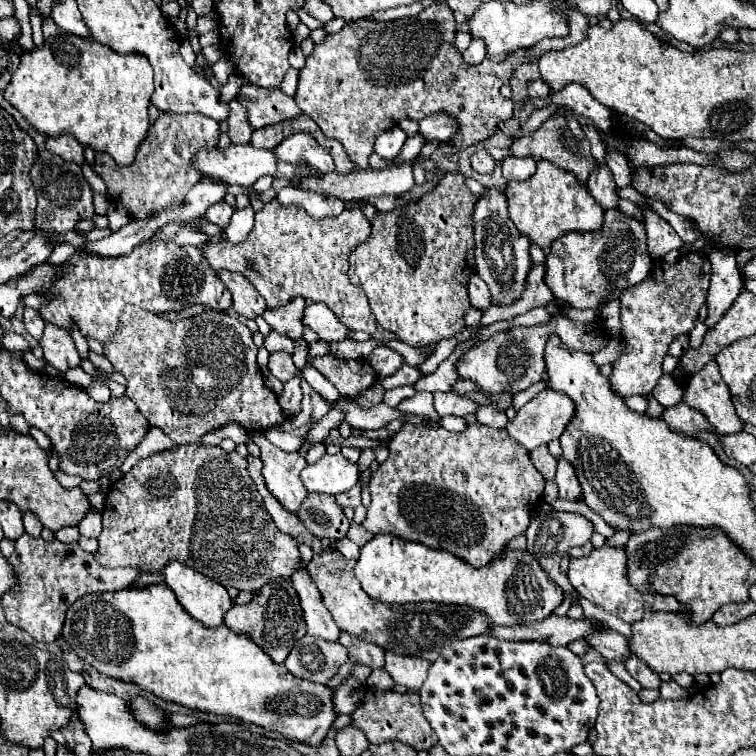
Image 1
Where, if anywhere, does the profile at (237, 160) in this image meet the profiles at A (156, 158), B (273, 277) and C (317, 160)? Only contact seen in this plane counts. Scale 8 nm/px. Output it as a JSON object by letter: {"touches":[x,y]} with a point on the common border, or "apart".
{"A":{"touches":[196,164]},"B":"apart","C":{"touches":[275,156]}}

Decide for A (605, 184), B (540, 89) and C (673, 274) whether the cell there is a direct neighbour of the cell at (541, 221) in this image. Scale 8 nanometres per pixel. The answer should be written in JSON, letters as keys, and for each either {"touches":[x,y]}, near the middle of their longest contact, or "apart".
{"A":{"touches":[593,197]},"B":"apart","C":"apart"}

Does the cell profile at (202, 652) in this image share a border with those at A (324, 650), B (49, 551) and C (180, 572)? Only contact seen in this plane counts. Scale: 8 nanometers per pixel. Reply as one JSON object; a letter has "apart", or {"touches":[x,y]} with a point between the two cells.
{"A":{"touches":[301,677]},"B":{"touches":[83,595]},"C":{"touches":[187,611]}}

